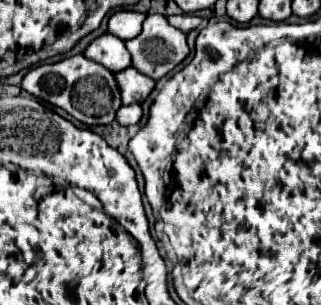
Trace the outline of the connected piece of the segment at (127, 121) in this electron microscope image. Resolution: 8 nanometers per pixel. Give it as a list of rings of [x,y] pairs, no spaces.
[[[130,104],[130,106],[122,106],[116,114],[116,122],[120,126],[130,126],[130,124],[138,124],[142,118],[142,108],[140,104]]]

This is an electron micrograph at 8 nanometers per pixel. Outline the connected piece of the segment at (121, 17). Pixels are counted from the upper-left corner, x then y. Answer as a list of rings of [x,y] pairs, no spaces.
[[[134,10],[114,12],[108,20],[108,32],[118,36],[120,40],[130,40],[130,38],[140,34],[144,18],[146,16],[142,12],[134,12]]]

